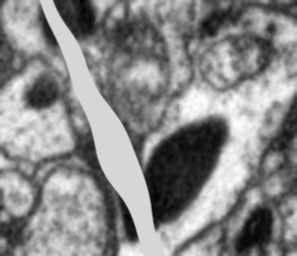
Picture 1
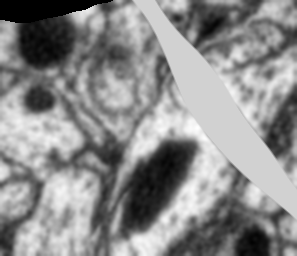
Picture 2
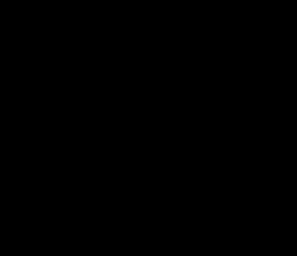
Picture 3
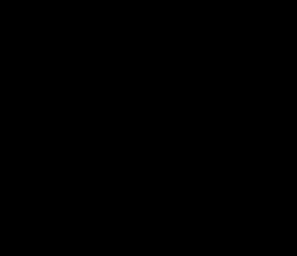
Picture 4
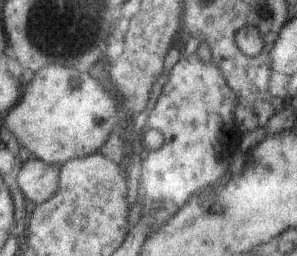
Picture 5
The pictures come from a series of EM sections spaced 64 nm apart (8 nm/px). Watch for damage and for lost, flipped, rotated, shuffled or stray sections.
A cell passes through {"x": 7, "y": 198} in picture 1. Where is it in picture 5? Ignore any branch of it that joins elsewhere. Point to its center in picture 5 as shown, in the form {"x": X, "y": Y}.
{"x": 40, "y": 182}

